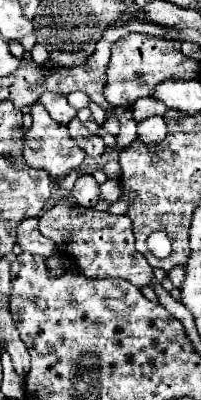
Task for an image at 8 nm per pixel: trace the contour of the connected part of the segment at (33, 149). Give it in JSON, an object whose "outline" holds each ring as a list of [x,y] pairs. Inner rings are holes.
{"outline":[[[34,103],[30,107],[30,115],[32,115],[32,127],[26,131],[24,135],[24,159],[26,163],[30,163],[30,167],[42,167],[50,177],[64,177],[70,171],[78,169],[80,163],[86,159],[84,151],[70,139],[68,135],[68,127],[66,125],[58,125],[48,111],[44,109],[42,103]]]}

